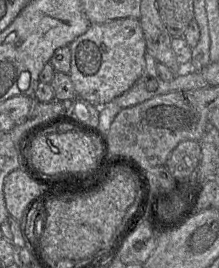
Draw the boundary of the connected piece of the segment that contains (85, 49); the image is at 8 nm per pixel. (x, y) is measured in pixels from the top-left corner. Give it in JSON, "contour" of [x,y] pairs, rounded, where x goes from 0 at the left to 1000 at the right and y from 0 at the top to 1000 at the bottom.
{"contour":[[[548,67],[466,90],[420,90],[315,168],[324,254],[315,284],[347,358],[443,399],[511,381],[584,340],[662,254],[671,168],[635,71]]]}

